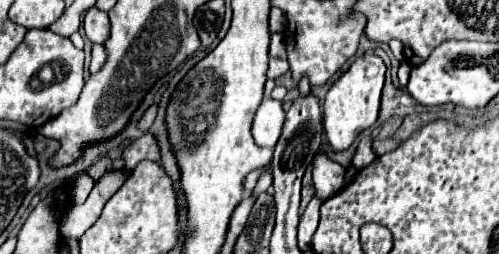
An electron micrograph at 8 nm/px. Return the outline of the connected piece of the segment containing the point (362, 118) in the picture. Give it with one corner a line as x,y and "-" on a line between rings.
363,56
357,58
347,72
343,72
333,86
329,88
327,96
325,96
325,134
329,144
335,150
347,150
359,132
363,132
365,128
371,128
377,120
377,112
379,112
379,102
381,102
381,90
383,90
383,78
385,78
385,64
379,56

